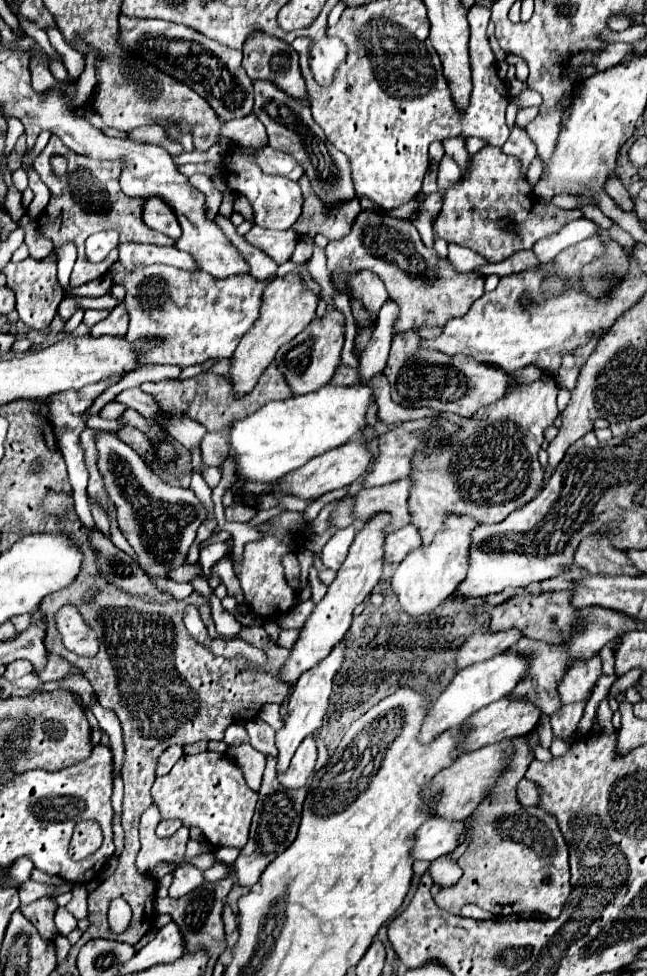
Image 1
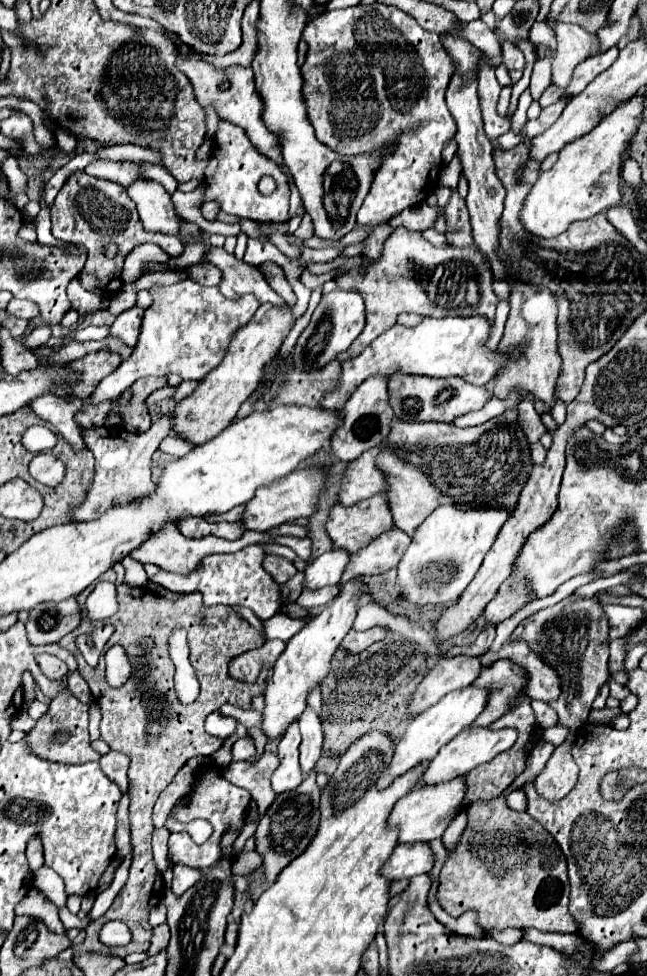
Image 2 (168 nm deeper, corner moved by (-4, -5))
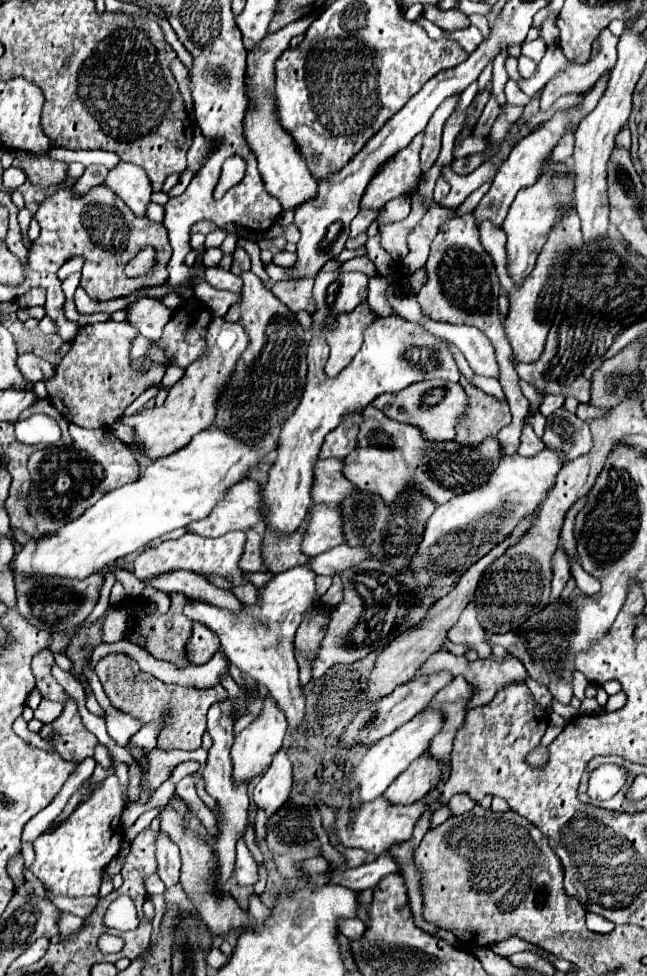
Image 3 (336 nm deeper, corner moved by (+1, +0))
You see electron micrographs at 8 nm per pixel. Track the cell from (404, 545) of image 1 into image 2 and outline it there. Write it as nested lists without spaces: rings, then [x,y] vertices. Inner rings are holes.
[[[391,528],[383,532],[379,538],[369,542],[365,548],[351,554],[339,584],[345,584],[357,576],[383,574],[395,568],[403,556],[403,550],[407,550],[409,542],[411,538],[399,528]]]

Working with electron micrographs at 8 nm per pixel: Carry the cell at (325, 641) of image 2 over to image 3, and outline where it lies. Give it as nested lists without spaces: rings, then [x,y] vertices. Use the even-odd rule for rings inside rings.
[[[266,695],[262,699],[262,709],[256,715],[256,719],[242,733],[236,735],[236,741],[232,745],[232,765],[234,765],[234,779],[236,781],[246,781],[248,783],[252,777],[256,777],[264,769],[268,769],[274,753],[284,743],[286,727],[288,727],[288,721],[286,721],[284,711],[276,705],[276,701],[270,695]]]

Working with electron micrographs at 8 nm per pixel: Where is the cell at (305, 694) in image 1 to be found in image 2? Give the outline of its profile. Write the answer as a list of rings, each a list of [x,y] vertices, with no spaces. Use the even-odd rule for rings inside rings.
[[[293,722],[279,742],[279,766],[271,776],[271,788],[275,794],[295,790],[303,782],[303,772],[299,768],[299,742],[299,726]]]

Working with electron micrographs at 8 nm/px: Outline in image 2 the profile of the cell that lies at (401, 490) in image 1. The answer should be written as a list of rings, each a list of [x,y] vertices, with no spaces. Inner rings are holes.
[[[375,494],[355,506],[333,506],[325,530],[335,550],[347,550],[353,554],[359,546],[367,546],[371,538],[387,532],[393,526],[385,494]]]

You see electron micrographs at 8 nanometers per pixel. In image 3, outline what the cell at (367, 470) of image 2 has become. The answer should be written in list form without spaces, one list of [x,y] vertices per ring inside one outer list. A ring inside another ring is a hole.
[[[318,459],[314,467],[314,487],[312,487],[312,501],[324,505],[338,505],[342,497],[354,493],[354,483],[346,481],[342,473],[344,459]]]

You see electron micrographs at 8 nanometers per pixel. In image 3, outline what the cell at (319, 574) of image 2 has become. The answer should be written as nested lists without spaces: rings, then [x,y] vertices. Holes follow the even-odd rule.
[[[304,563],[276,575],[264,589],[260,589],[260,603],[246,607],[240,615],[204,601],[190,601],[184,609],[190,619],[210,627],[220,637],[222,651],[230,663],[270,691],[288,717],[288,735],[298,733],[306,715],[306,695],[300,687],[298,665],[294,659],[294,633],[302,619],[316,607],[318,599],[316,573],[310,569],[310,563]]]

